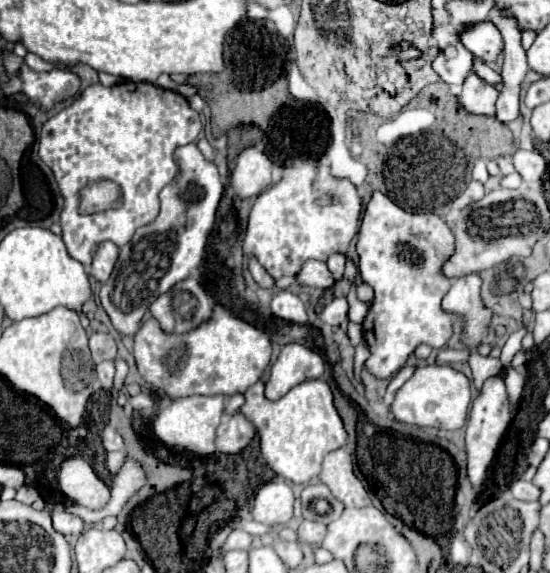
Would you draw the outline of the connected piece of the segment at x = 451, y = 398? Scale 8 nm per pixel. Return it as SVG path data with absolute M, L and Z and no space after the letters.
M420 366L414 370L412 378L406 380L396 392L392 402L392 414L398 422L418 428L438 428L438 430L458 430L466 424L470 408L470 382L462 372L450 366Z

